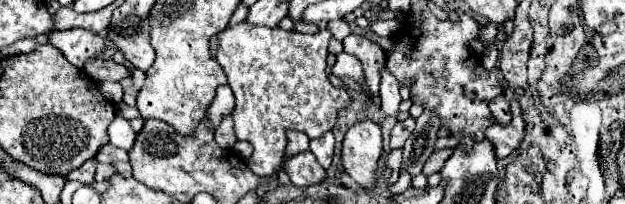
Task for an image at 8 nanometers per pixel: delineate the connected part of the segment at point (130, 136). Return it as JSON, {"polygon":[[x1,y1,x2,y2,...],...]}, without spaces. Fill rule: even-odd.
{"polygon":[[117,116,117,118,109,124,109,142,111,142,113,146,131,150,133,142,135,142,135,132,133,132,133,128,129,126,129,122,127,122,125,118]]}

